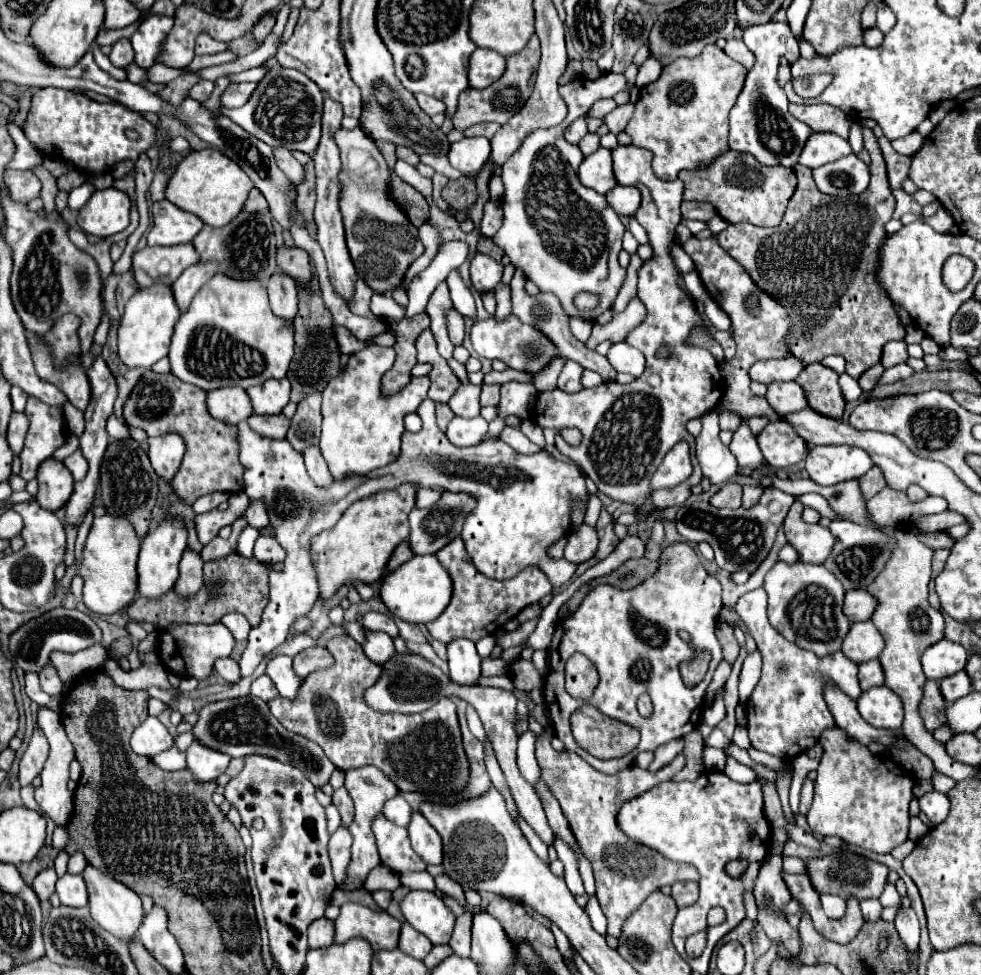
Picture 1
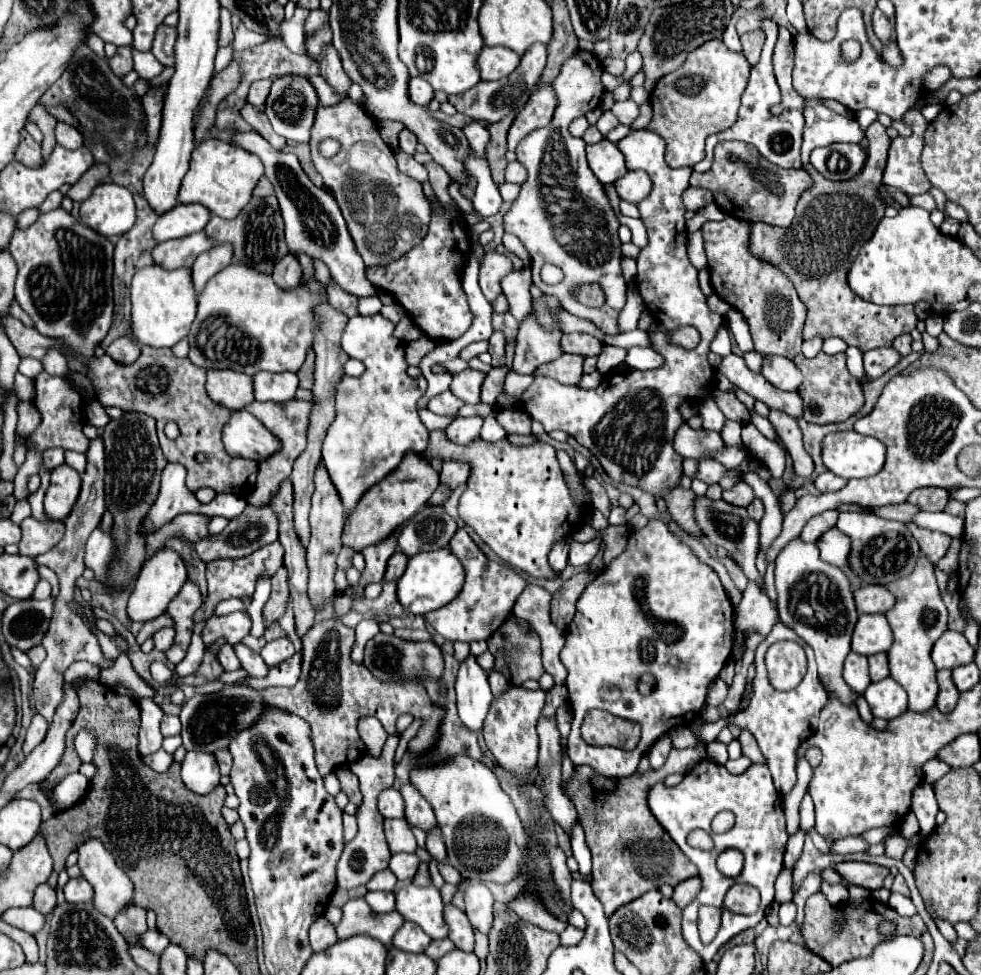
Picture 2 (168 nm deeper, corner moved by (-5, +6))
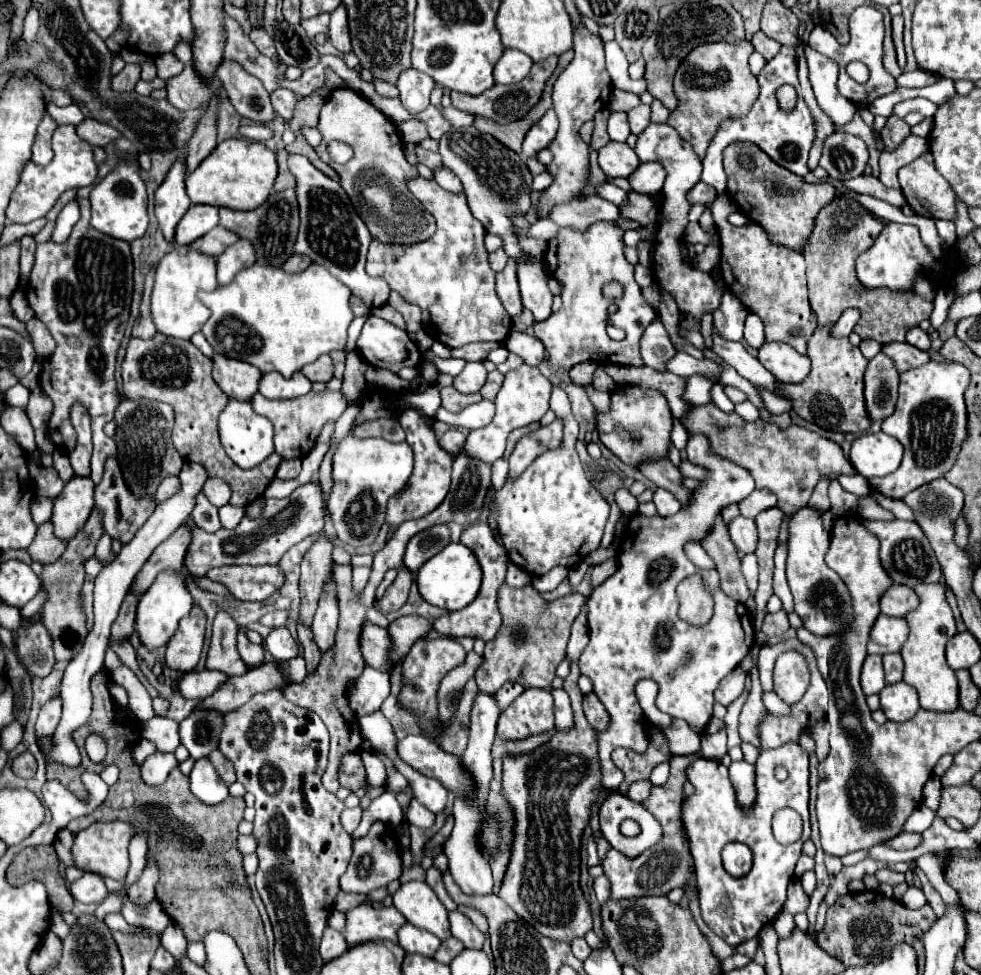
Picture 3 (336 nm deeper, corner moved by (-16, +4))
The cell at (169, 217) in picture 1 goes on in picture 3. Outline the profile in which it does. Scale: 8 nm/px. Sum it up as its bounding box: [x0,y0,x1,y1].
[176,205,218,245]

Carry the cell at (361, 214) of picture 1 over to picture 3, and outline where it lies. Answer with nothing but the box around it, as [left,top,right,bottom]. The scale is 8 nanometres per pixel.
[316,87,434,243]

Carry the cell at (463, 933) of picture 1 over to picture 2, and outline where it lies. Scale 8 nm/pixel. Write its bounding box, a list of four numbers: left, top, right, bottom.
[445,905,473,951]

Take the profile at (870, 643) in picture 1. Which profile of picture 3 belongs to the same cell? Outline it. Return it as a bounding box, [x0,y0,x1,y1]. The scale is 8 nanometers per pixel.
[868,615,908,653]

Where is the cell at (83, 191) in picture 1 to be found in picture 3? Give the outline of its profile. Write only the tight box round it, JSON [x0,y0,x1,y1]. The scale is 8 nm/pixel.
[50,201,80,243]

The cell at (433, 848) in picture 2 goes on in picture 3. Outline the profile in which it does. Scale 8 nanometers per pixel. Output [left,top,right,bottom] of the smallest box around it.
[408,797,434,829]

